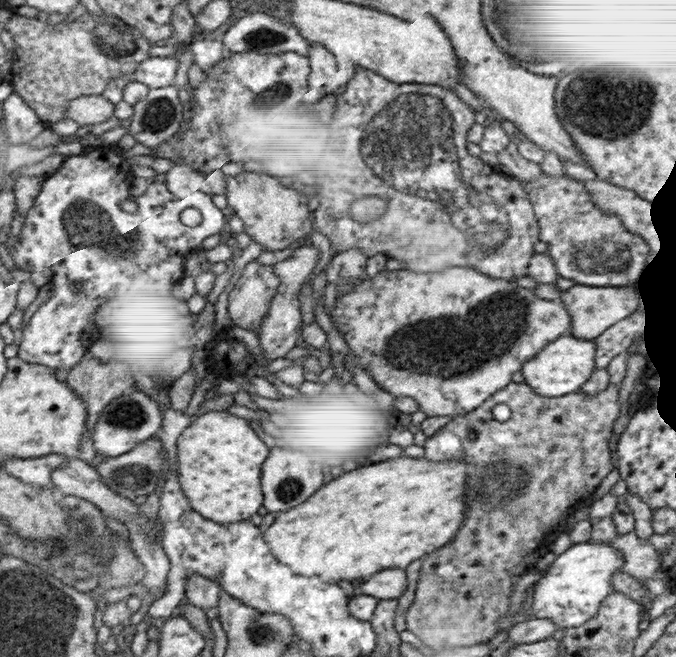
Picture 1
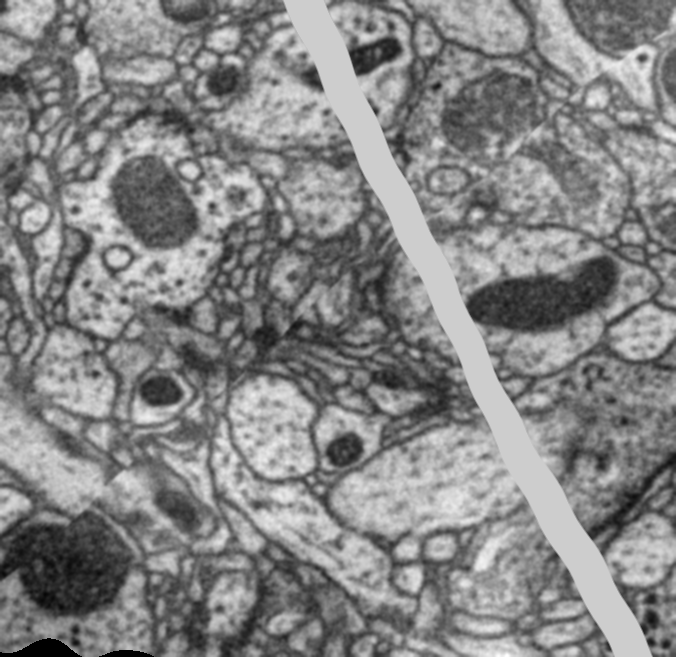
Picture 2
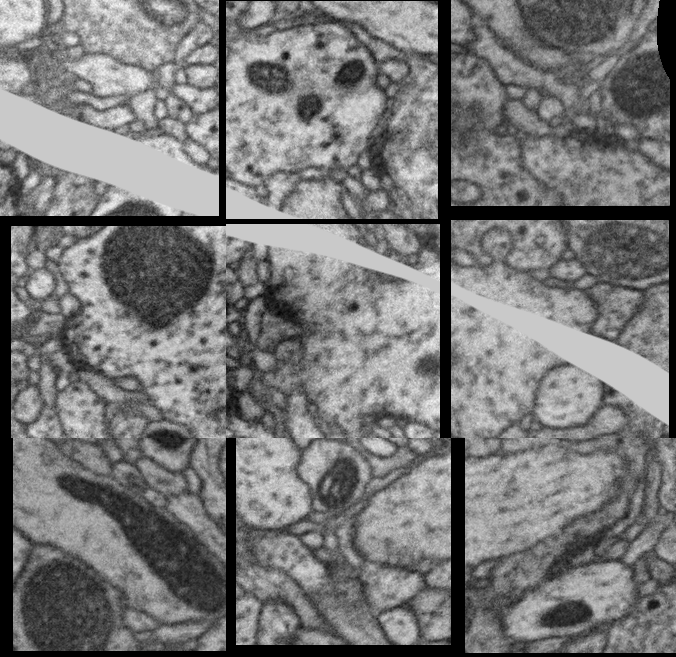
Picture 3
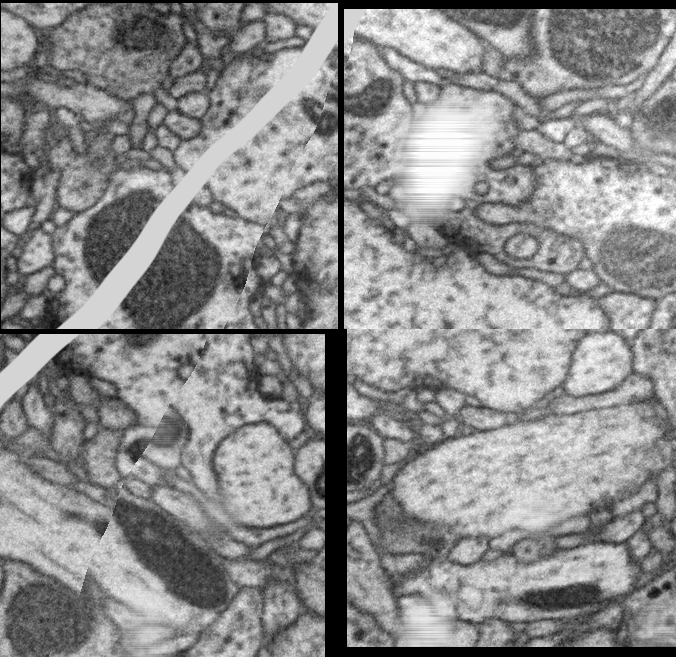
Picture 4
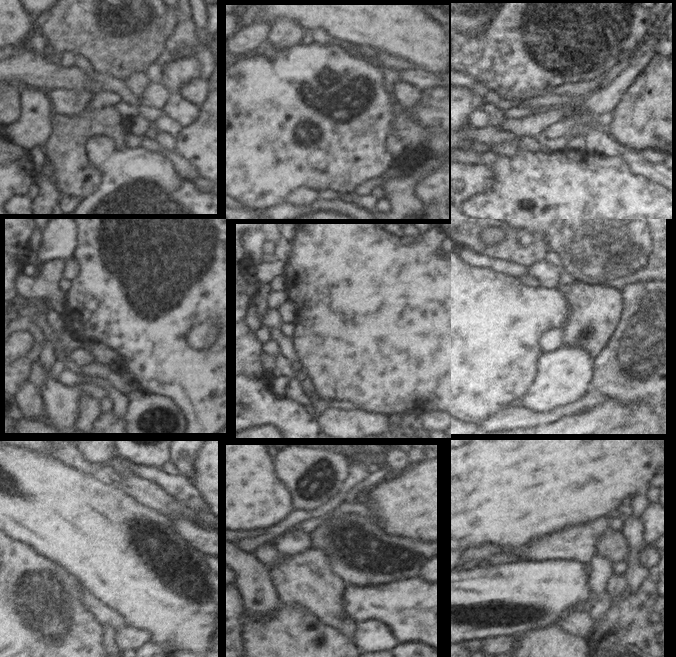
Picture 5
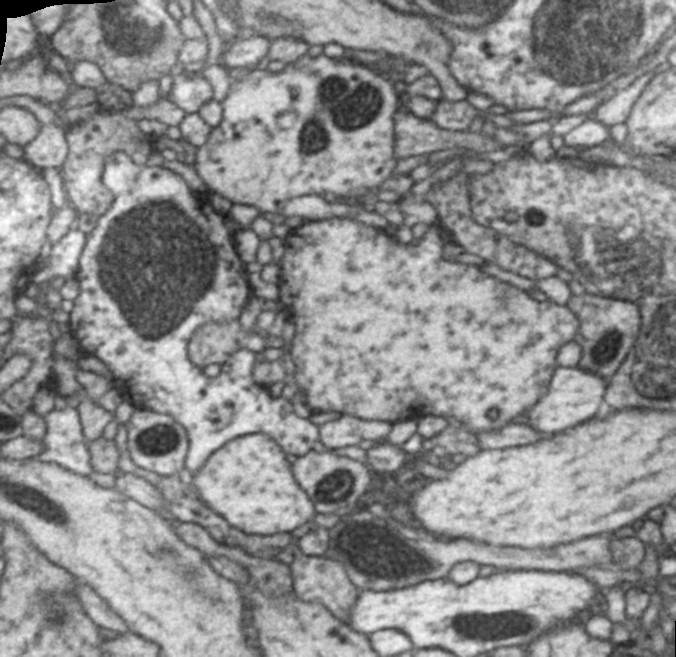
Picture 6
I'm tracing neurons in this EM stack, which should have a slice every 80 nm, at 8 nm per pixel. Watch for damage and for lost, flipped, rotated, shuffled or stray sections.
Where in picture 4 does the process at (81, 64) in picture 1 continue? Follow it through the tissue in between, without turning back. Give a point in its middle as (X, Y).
(125, 48)

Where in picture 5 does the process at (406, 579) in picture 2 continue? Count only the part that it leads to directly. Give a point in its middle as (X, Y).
(370, 636)

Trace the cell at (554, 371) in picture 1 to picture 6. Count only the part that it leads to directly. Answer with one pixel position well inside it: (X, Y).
(574, 395)

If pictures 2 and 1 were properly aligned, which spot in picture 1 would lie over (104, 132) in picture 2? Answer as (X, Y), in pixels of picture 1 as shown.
(40, 172)

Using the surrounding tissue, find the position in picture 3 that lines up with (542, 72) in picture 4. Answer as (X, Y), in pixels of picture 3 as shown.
(520, 37)

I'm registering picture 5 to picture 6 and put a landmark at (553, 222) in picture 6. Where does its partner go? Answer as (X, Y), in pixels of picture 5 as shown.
(543, 212)

